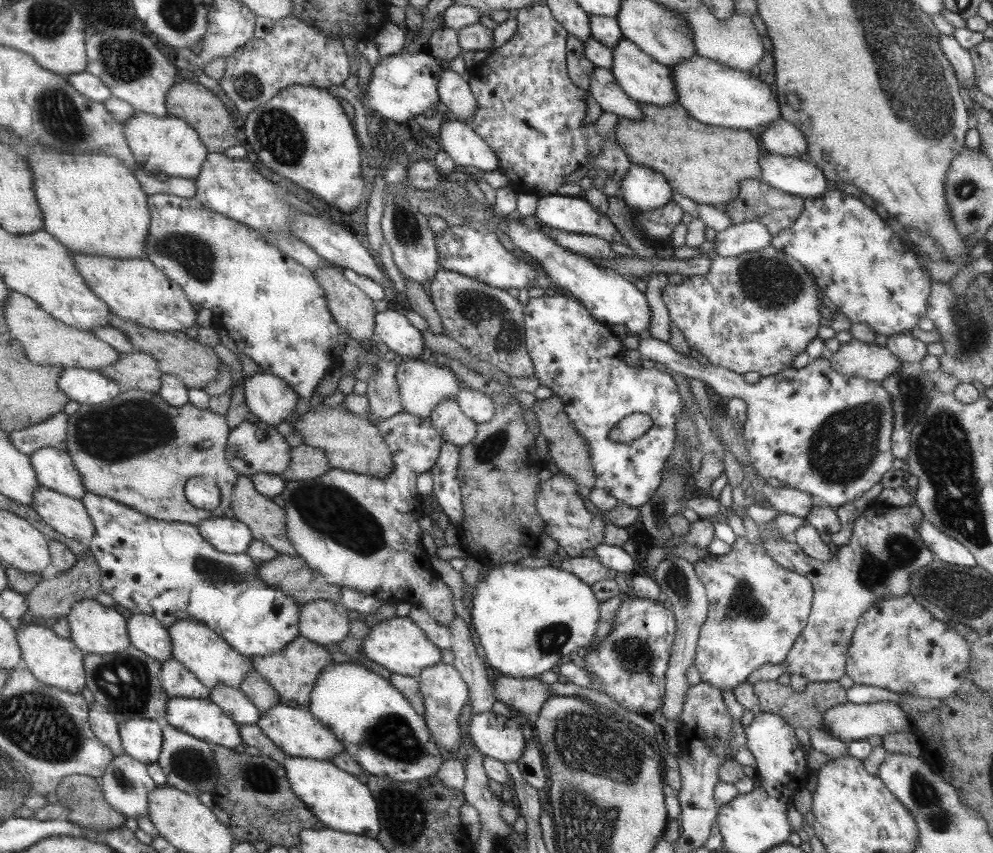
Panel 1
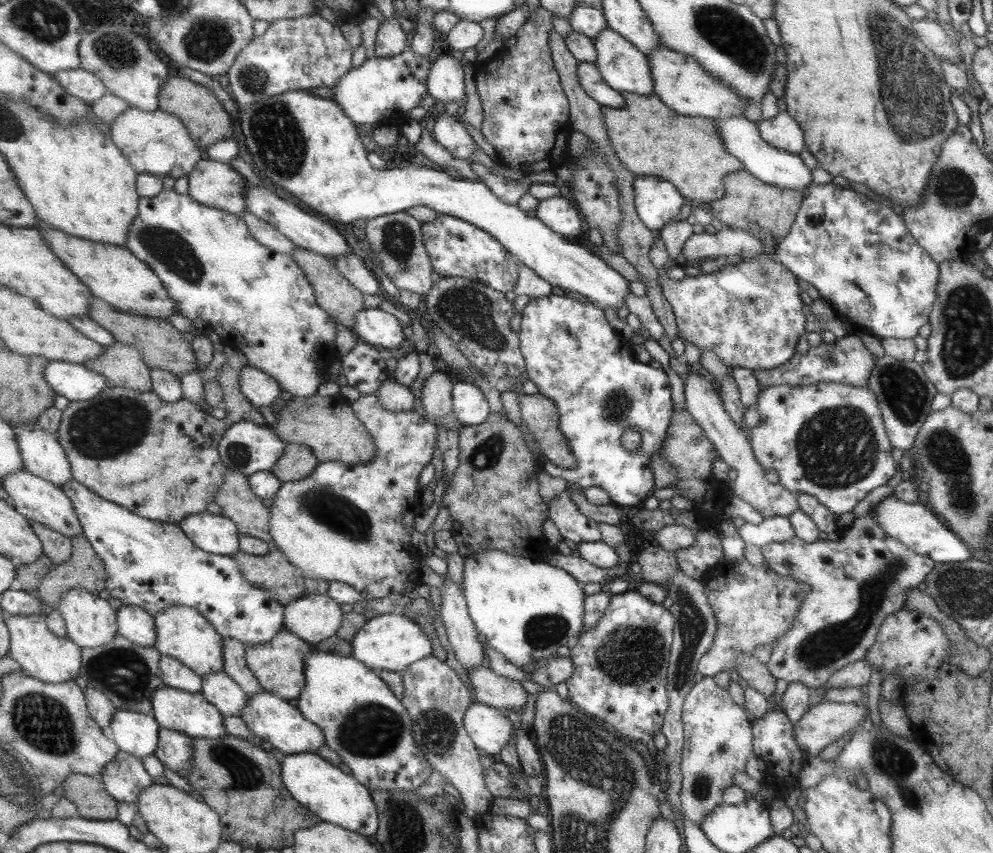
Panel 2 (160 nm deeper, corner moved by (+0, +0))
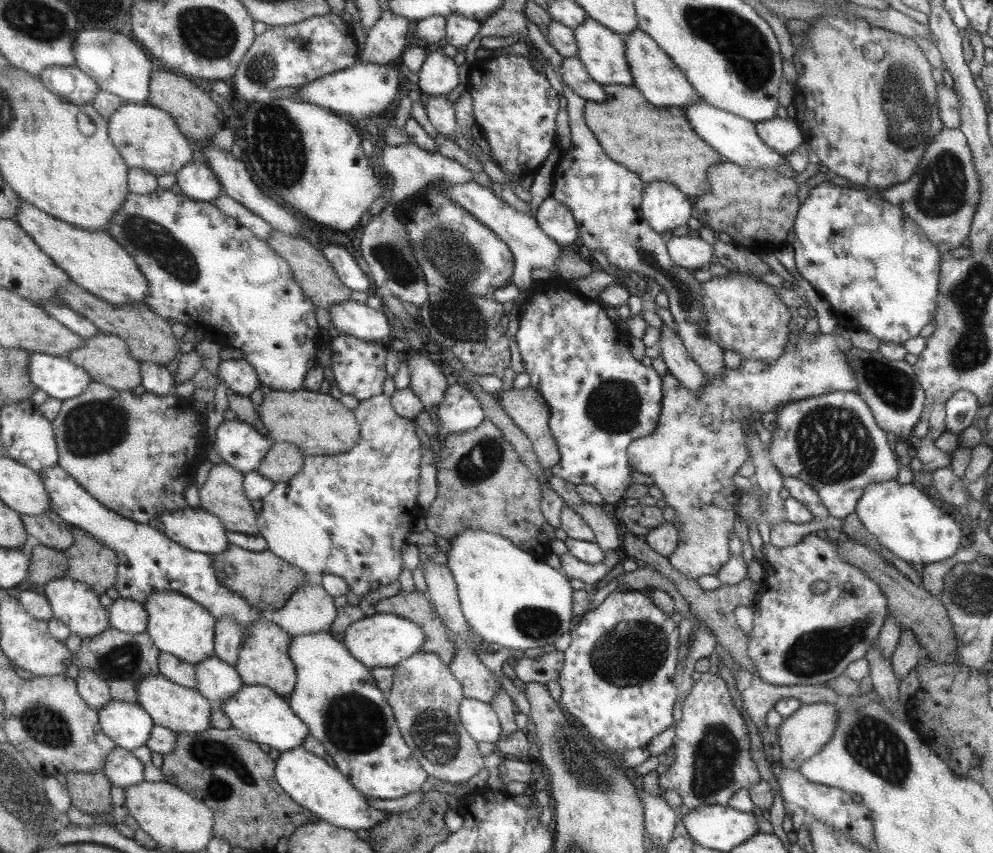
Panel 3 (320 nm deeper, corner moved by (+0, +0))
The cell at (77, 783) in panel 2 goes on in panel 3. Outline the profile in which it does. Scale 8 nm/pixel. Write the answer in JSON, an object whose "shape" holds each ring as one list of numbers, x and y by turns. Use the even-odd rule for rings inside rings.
{"shape":[[70,772,67,774,67,788,72,796,72,806,84,813,106,815,114,810,112,782,106,772]]}

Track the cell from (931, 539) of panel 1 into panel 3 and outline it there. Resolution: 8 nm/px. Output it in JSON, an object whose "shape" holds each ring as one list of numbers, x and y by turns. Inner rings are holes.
{"shape":[[895,477,868,484,854,513,877,543,909,565,923,566,949,559,956,554,961,540,961,530,948,514,939,512,921,490,911,486,911,482,897,484]]}

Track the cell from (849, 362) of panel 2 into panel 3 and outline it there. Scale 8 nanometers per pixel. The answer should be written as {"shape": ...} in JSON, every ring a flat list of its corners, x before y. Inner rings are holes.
{"shape":[[800,331,797,335,789,335,788,342,780,354,779,358,772,360,769,364,765,361,760,361,754,358,740,358,740,364,735,369,724,368,724,371,720,372,718,377,713,377,712,379,704,374,704,383,702,387,698,390,698,393,692,393,684,387,676,379,676,377,671,376,668,372,664,374,663,378,663,398,662,407,660,408,659,420,657,420,656,428,649,435,640,436,635,440,632,440,625,448,625,455,627,456,628,465,633,471,637,471,640,474,646,474,651,477,652,484,655,485,661,491,663,496,662,501,664,505,670,506,675,511,675,520,671,522,671,527,677,532,677,537,679,537,679,542,677,542,677,547,673,550,672,554,666,558,671,564,671,567,683,574,685,578,689,578,695,581,697,578,703,575,716,576,721,566,727,562,730,557,728,544,729,544,729,534,733,533,733,527,735,526,735,520,738,518,738,500,740,490,733,485,733,475,739,466,750,458,748,451,748,434,746,433,746,426,751,426,753,422,751,418,761,418,766,412,774,411,778,406,783,406,784,404,789,404,790,402,797,402,798,400,809,398,810,396,819,396,821,394,827,394,828,392,847,392,855,391,857,388,855,373,852,372,851,365,848,364,847,356,844,356,844,352,848,351,851,347,851,343,845,334,839,335,833,332,829,334,817,333,806,333,805,331]]}

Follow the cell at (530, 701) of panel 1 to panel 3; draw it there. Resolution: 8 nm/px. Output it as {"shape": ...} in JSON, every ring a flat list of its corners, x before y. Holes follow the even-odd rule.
{"shape":[[455,638,455,648,453,660,449,663,451,673,461,684,464,698,485,701,488,703,495,698,499,683,493,673,479,662,477,655,473,654,465,642,457,642]]}

